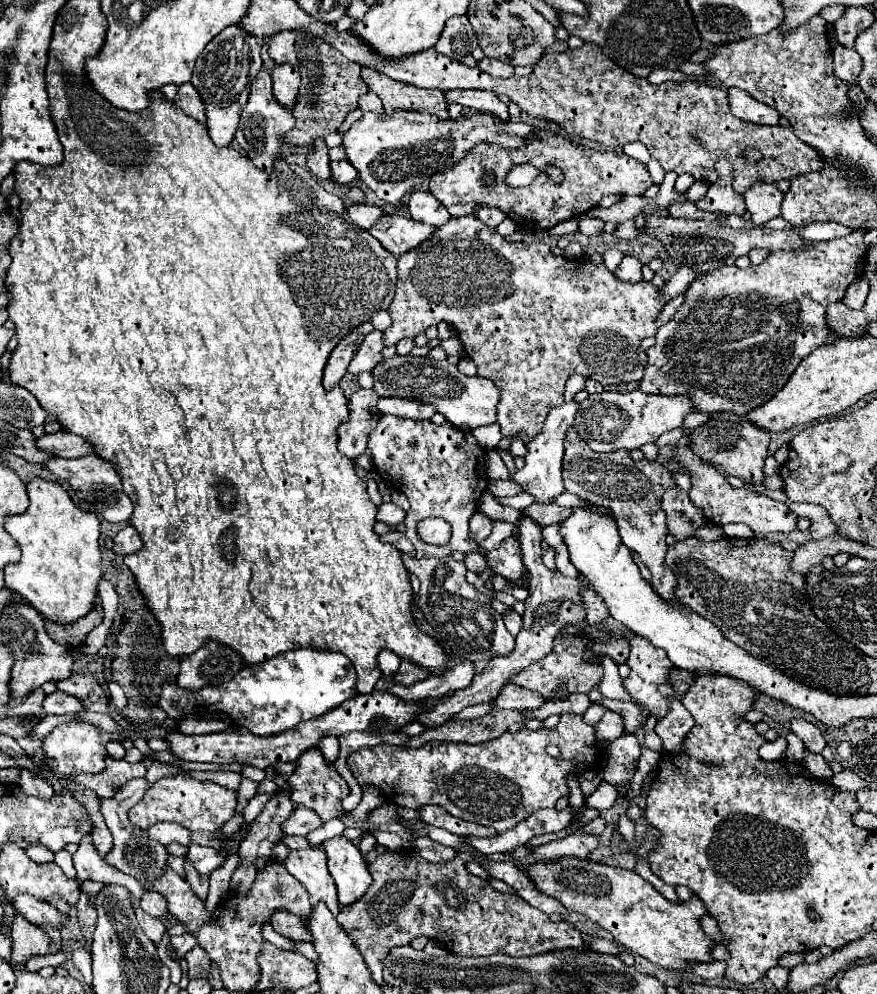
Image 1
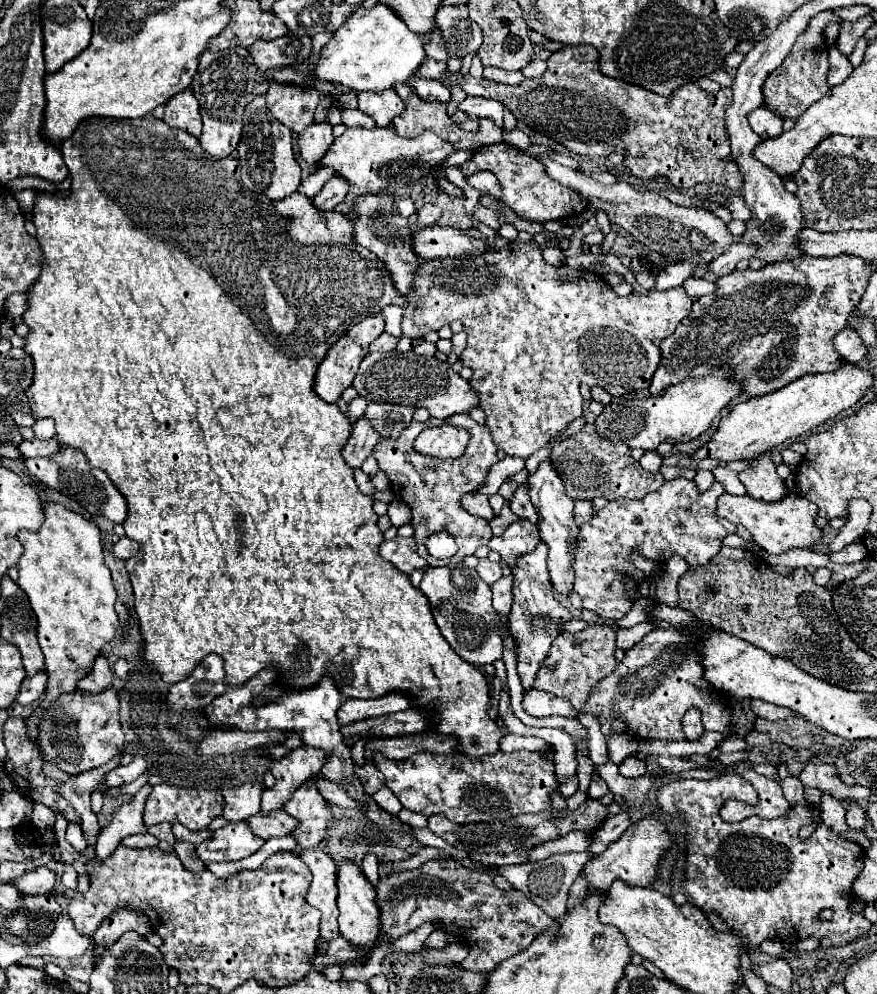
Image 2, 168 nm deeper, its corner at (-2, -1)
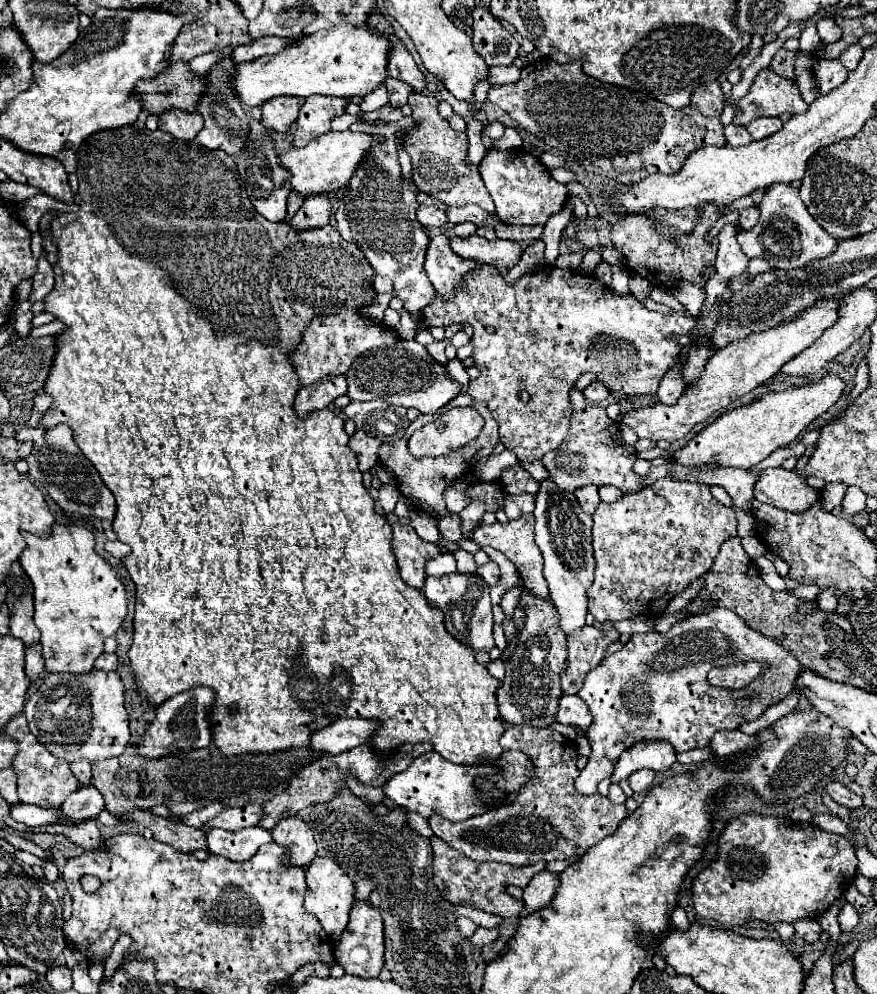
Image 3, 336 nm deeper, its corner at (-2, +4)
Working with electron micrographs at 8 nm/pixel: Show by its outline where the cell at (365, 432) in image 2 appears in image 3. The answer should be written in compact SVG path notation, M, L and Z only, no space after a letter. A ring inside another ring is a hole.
M355 430L355 434L349 440L349 448L353 448L353 452L357 454L361 472L371 470L379 462L379 454L377 454L379 446L381 446L379 438L373 438L373 436L365 434L363 430Z

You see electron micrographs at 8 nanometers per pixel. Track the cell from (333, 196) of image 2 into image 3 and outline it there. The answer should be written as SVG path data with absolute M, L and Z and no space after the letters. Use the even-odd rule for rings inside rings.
M313 194L305 198L299 212L291 218L291 224L301 230L321 228L329 224L329 218L331 218L331 202L327 194Z

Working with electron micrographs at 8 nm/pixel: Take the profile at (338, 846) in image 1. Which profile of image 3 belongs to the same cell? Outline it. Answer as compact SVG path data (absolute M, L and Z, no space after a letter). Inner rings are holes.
M353 900L351 912L349 912L349 924L335 946L335 958L337 964L343 966L345 972L361 978L373 978L379 976L379 970L383 968L383 918L375 906L371 906L369 900Z

